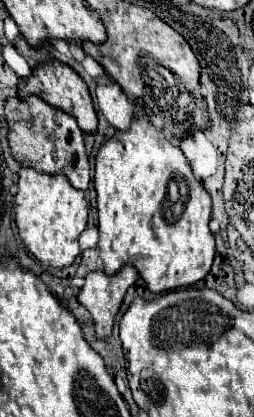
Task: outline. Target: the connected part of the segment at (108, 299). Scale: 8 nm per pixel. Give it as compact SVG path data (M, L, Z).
M125 266L115 276L107 276L105 272L87 274L85 286L81 288L77 300L81 306L89 310L95 322L95 336L99 340L109 338L121 302L135 280L137 280L137 272L133 266Z

